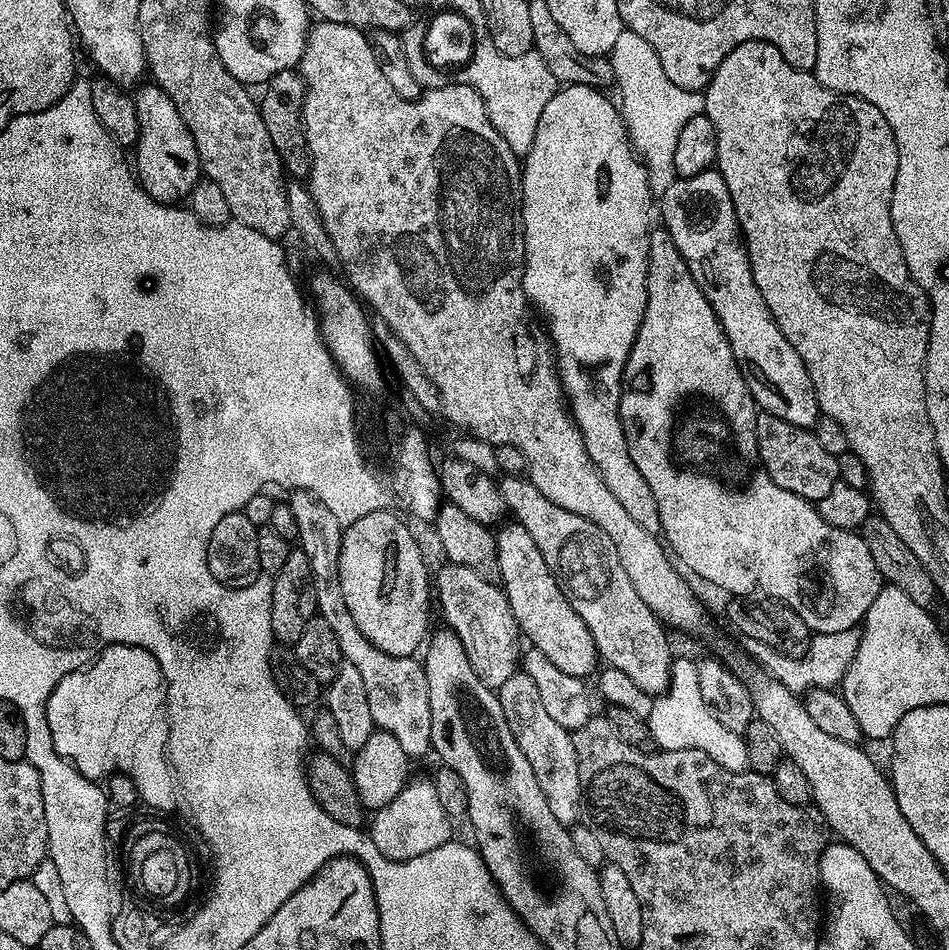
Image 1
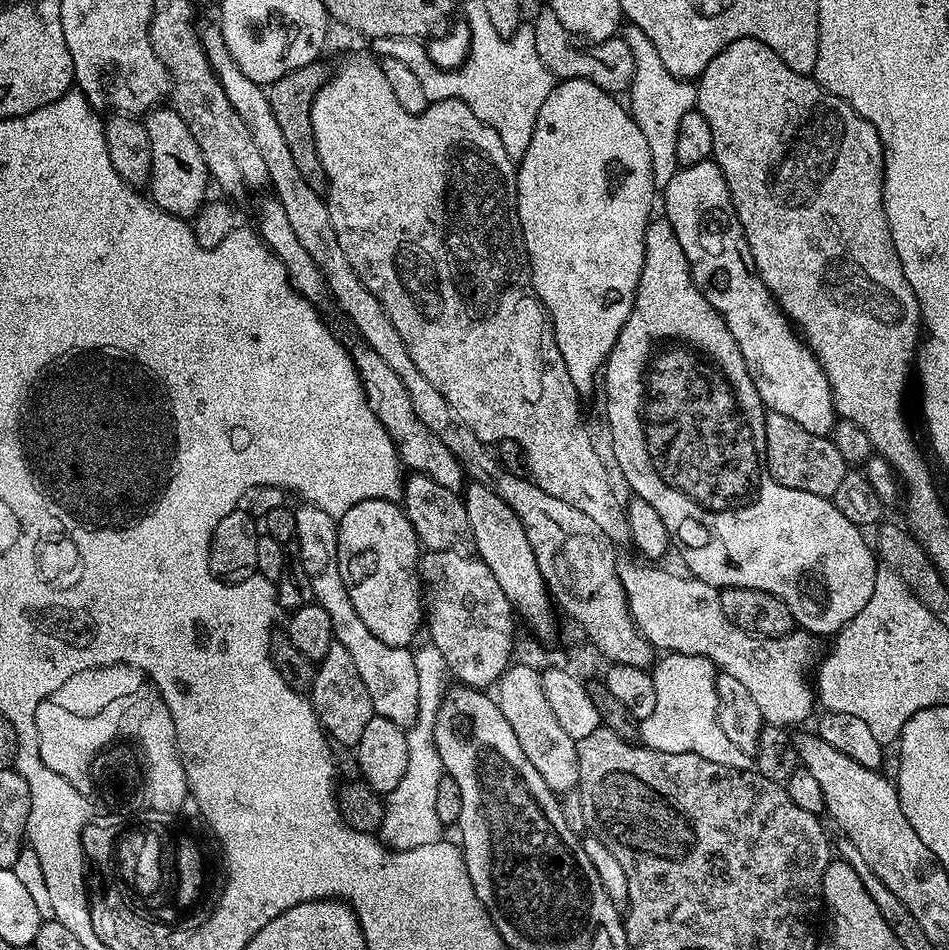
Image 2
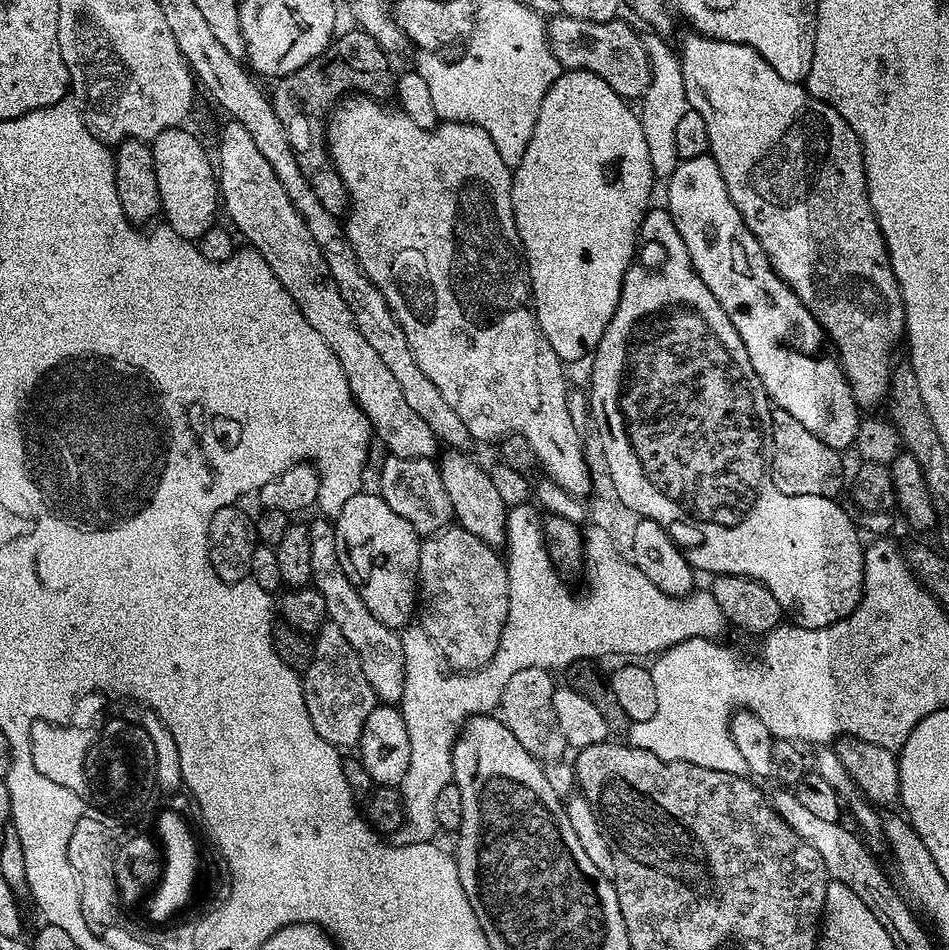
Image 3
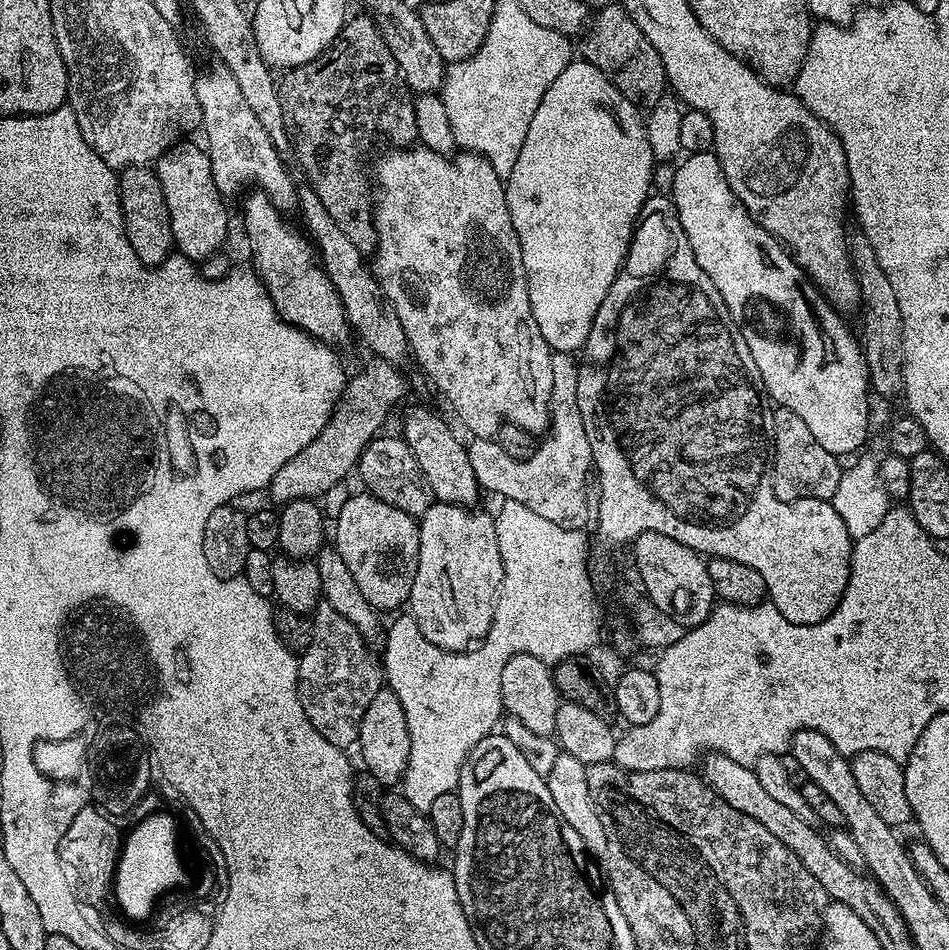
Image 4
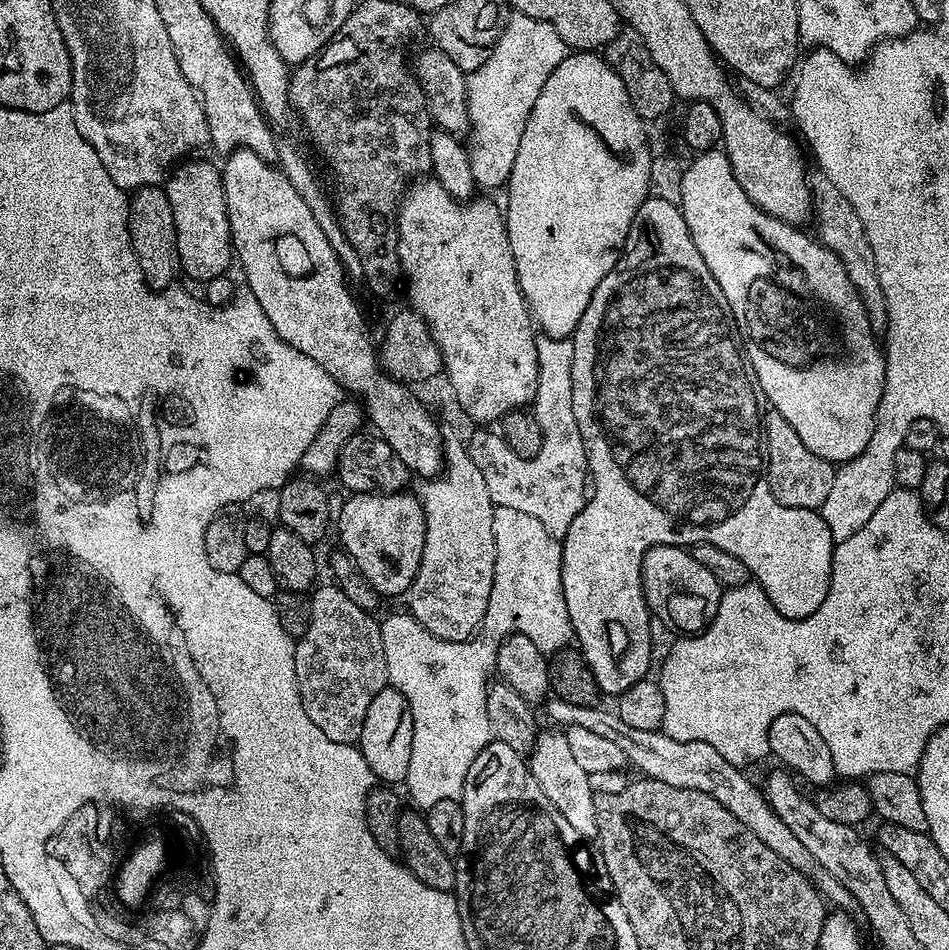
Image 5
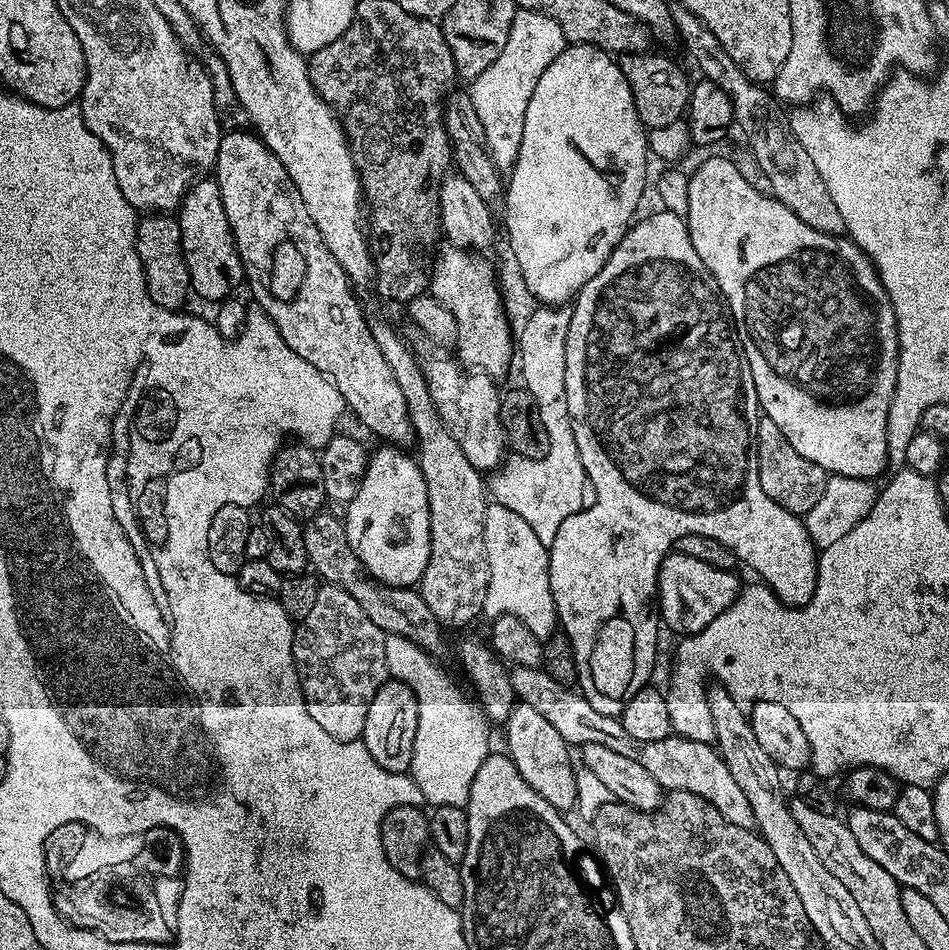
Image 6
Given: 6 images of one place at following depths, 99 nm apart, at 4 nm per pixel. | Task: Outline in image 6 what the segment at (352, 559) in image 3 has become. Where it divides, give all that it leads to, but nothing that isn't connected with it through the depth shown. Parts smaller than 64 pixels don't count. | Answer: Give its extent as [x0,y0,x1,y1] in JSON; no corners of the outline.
[343,446,430,588]

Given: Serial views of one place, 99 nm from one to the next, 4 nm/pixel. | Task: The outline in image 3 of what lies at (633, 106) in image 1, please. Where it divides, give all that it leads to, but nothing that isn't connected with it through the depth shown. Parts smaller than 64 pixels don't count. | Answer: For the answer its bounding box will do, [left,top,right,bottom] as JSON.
[638,30,688,178]

